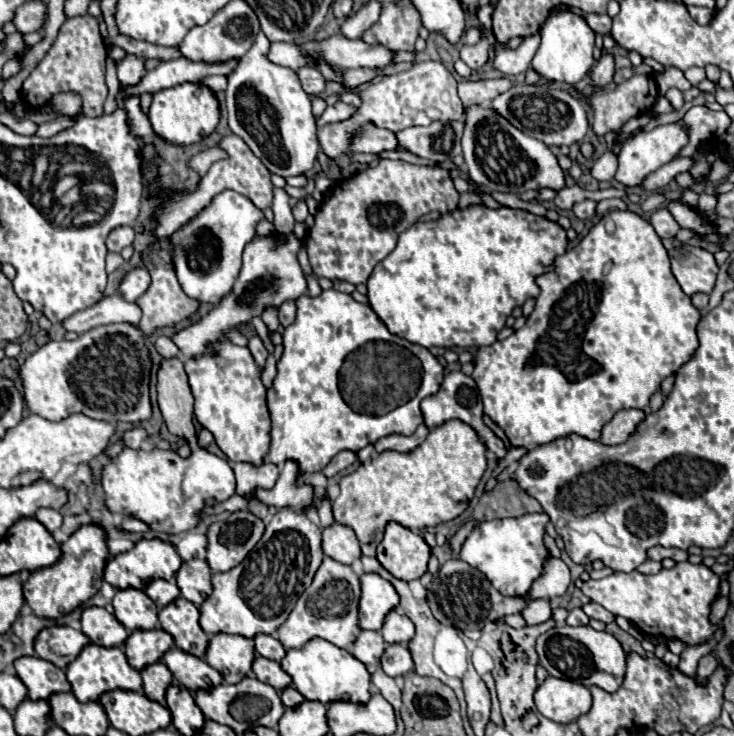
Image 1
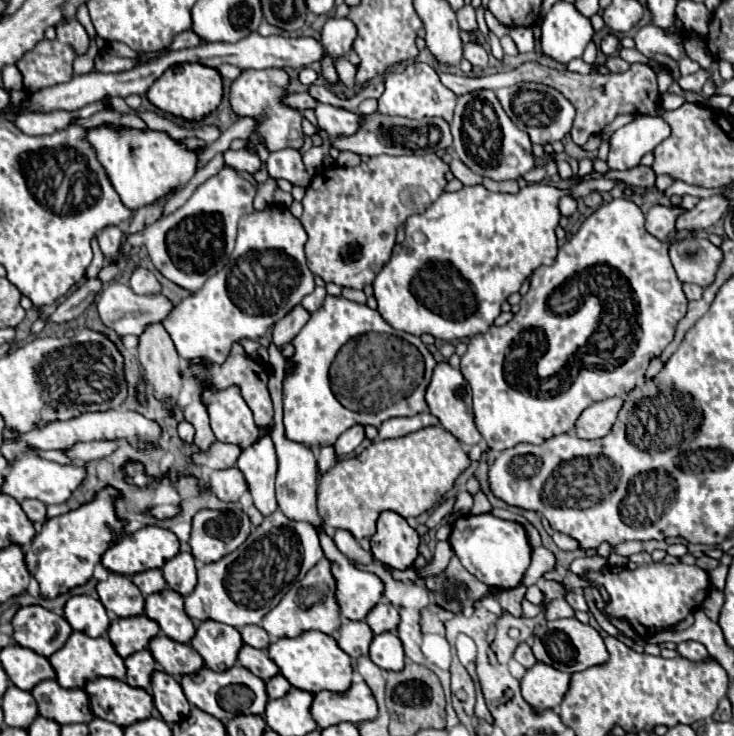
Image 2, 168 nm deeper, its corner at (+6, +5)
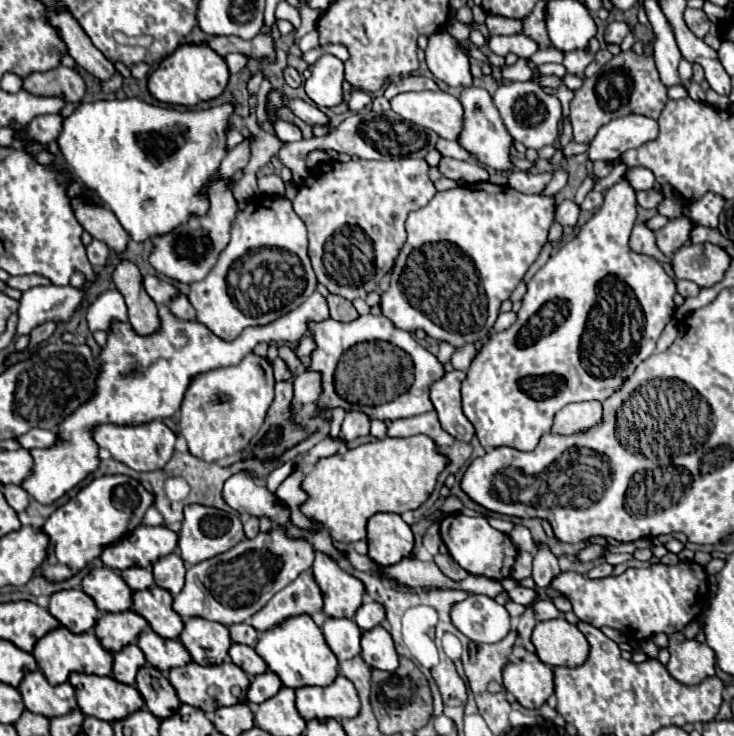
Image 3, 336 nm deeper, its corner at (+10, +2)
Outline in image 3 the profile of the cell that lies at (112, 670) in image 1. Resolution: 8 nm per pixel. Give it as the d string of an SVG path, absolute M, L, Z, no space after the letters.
M64 626L56 628L50 634L46 634L44 638L40 638L38 644L32 650L32 656L36 658L42 674L48 678L48 682L52 686L58 686L58 684L66 682L72 672L110 676L112 674L112 664L114 664L112 654L102 648L102 644L98 642L98 638L92 630L84 632L84 634L74 634L74 632L66 630Z

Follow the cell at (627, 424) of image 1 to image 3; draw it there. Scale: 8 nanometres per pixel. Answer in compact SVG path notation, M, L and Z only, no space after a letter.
M598 400L568 404L554 416L552 432L580 434L580 432L586 432L592 426L596 426L600 420L602 420L602 404Z

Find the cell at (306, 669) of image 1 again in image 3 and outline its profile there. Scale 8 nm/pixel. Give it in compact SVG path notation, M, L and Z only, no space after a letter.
M306 614L288 618L280 626L266 630L260 634L256 652L268 664L268 668L278 674L284 686L288 688L302 688L302 686L330 686L338 672L338 658L326 646L322 630L314 624L314 620Z

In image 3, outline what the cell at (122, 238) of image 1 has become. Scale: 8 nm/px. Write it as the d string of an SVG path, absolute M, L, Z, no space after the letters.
M92 240L92 244L86 248L86 252L88 252L90 264L96 268L102 268L110 256L110 248L100 240Z

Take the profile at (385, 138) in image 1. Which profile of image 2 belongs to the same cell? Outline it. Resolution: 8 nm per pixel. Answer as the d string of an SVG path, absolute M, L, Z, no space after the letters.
M318 103L314 113L316 113L316 119L318 119L318 127L324 129L330 137L352 135L358 129L358 119L360 117L356 113L346 111L346 109Z

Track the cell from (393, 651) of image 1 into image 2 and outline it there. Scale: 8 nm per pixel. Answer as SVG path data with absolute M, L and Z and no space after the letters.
M386 631L380 635L374 635L370 643L370 659L386 671L402 671L404 667L404 649L400 639Z

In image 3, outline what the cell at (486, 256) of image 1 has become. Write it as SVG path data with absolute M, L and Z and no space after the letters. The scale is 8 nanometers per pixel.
M488 182L436 192L424 208L408 214L408 240L392 268L388 290L380 292L382 314L400 330L410 334L424 330L430 338L444 340L452 346L484 340L496 322L500 304L510 298L514 288L522 282L526 270L536 262L540 250L548 242L548 230L554 222L554 206L554 196L522 194L510 186L496 186Z

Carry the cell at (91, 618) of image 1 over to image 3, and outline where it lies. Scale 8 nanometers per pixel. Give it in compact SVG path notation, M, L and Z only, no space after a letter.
M62 590L52 594L48 612L74 634L92 630L100 616L94 600L82 590Z

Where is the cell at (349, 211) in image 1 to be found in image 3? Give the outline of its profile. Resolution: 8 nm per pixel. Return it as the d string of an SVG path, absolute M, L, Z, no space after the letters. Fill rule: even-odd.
M424 158L332 160L310 170L292 204L294 212L308 228L308 256L316 278L328 292L354 300L366 298L368 292L378 290L382 276L394 266L404 246L406 216L426 206L436 194L428 170L430 166ZM400 216L402 232L398 226Z

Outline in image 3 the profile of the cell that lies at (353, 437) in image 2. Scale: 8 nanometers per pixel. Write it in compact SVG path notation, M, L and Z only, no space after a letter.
M350 412L350 414L346 414L346 418L342 422L340 440L342 442L352 442L360 436L368 436L368 432L370 432L368 416L362 414L362 412Z

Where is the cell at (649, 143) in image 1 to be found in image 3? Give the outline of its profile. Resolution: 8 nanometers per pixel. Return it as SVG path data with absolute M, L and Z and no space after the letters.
M630 114L616 118L598 130L596 138L590 142L588 156L592 162L616 162L626 150L658 138L658 132L658 122L646 116Z

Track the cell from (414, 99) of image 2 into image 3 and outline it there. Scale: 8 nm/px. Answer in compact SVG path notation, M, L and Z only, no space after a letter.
M430 90L402 92L390 100L390 106L398 116L402 116L402 118L418 124L418 126L434 130L440 138L456 140L460 130L462 130L462 104L448 92L442 92L442 90L436 90L436 92L430 92Z

